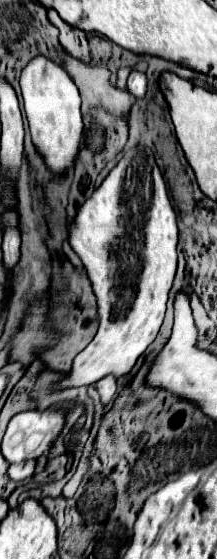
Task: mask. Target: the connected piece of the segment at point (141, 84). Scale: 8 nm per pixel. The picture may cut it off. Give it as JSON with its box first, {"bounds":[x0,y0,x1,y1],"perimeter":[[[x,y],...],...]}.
{"bounds":[127,72,147,98],"perimeter":[[[131,72],[127,80],[127,92],[131,92],[135,98],[143,98],[147,92],[147,78],[143,72]]]}

